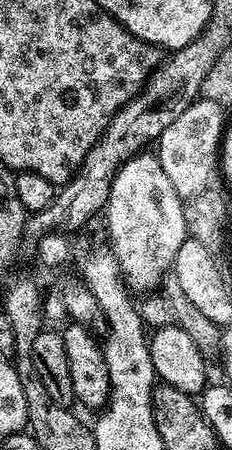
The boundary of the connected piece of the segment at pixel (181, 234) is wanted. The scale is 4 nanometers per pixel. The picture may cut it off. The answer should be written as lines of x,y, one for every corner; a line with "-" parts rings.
139,152
121,164
106,207
108,234
112,237
110,253
118,260
124,285
132,292
155,291
155,286
165,281
164,273
175,267
178,248
189,237
185,203
163,172
157,155
148,153

